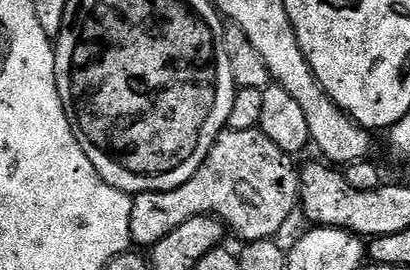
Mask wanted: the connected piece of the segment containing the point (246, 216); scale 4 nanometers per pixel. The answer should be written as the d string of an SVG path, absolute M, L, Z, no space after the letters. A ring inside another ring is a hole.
M226 128L217 137L211 152L207 152L203 164L195 172L195 176L191 176L191 180L179 184L179 188L148 190L133 198L131 239L136 245L138 242L145 246L141 248L151 248L159 240L163 240L167 232L175 232L179 224L204 214L221 219L226 227L231 228L232 233L234 230L241 237L242 243L276 239L277 233L288 224L289 217L293 210L295 214L301 201L301 176L298 167L293 167L293 162L291 155L283 152L283 148L277 147L273 141L267 140L267 136L259 128L247 132L235 132Z

